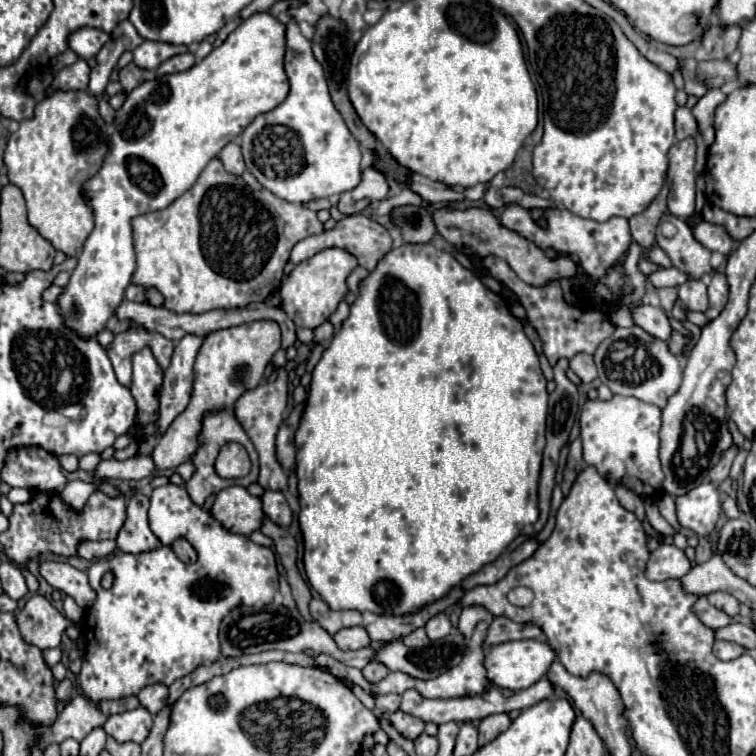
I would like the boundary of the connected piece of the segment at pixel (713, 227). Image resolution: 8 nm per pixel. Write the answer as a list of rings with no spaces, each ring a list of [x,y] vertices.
[[[702,220],[694,228],[694,236],[708,250],[728,254],[728,252],[732,252],[736,248],[736,240],[732,240],[732,236],[728,236],[728,232],[724,232],[724,228],[720,228],[718,224],[708,224],[706,220]]]

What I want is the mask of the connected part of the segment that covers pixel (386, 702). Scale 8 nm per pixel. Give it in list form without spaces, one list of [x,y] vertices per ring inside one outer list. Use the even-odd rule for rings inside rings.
[[[380,694],[376,696],[376,706],[382,712],[394,712],[400,706],[400,696],[398,694]]]

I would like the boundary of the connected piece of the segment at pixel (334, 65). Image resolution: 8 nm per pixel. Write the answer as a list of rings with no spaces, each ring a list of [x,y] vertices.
[[[322,16],[316,26],[314,26],[314,36],[312,36],[312,50],[314,50],[314,58],[322,64],[324,72],[326,72],[326,78],[328,78],[328,86],[330,86],[330,94],[332,94],[332,100],[334,100],[334,106],[336,110],[344,116],[344,122],[348,126],[348,130],[358,138],[358,142],[362,144],[362,148],[366,148],[368,152],[374,152],[376,148],[376,140],[374,136],[366,130],[366,126],[360,122],[352,102],[348,100],[348,94],[346,94],[346,74],[348,74],[348,68],[350,68],[350,56],[352,56],[352,50],[354,50],[354,40],[352,40],[352,34],[348,30],[348,26],[340,20],[340,18],[334,18],[334,16]]]

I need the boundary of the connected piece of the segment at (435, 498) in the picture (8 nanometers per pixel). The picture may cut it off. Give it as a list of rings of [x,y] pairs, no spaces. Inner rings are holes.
[[[402,244],[400,248],[390,250],[368,274],[368,278],[360,286],[360,294],[356,302],[350,306],[350,316],[342,322],[340,332],[334,336],[326,352],[322,354],[320,362],[312,370],[312,382],[310,382],[310,394],[308,404],[302,414],[300,426],[296,430],[294,443],[296,448],[296,477],[298,479],[298,499],[300,514],[298,524],[304,538],[304,572],[310,582],[310,586],[320,594],[320,598],[332,608],[332,610],[358,610],[358,612],[372,612],[372,614],[390,614],[390,616],[404,616],[404,612],[416,612],[416,608],[424,608],[426,604],[432,604],[440,598],[444,598],[454,586],[458,586],[464,578],[476,574],[484,564],[496,560],[506,546],[520,534],[520,530],[528,524],[534,524],[538,520],[538,474],[540,474],[540,462],[542,462],[542,450],[544,450],[544,432],[546,432],[546,410],[548,410],[548,392],[546,392],[546,380],[540,370],[538,356],[534,352],[534,346],[526,338],[522,330],[522,322],[518,322],[504,300],[488,290],[470,270],[462,268],[456,258],[448,250],[436,250],[432,244]]]

